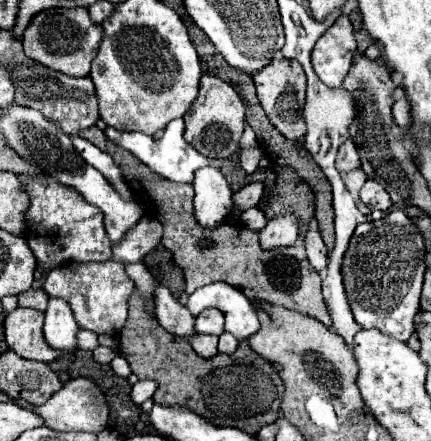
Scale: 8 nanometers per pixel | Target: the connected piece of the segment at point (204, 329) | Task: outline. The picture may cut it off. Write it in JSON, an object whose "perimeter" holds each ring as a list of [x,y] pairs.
{"perimeter":[[[208,308],[200,312],[200,316],[196,318],[196,332],[220,336],[224,332],[224,314],[218,308]]]}

